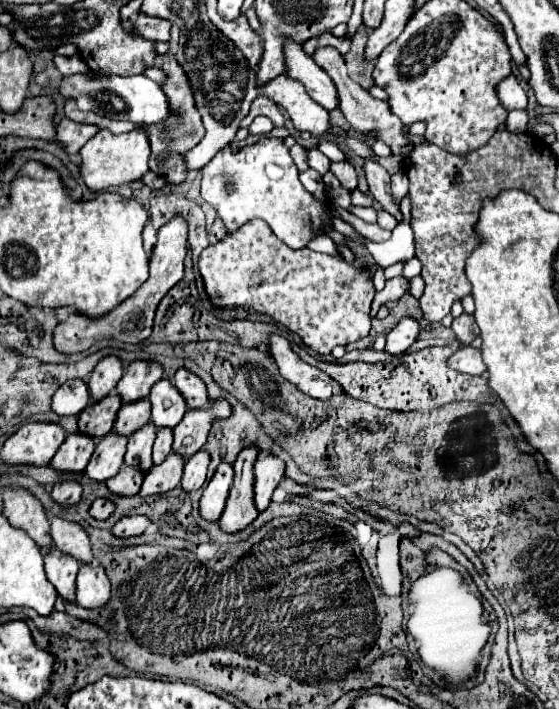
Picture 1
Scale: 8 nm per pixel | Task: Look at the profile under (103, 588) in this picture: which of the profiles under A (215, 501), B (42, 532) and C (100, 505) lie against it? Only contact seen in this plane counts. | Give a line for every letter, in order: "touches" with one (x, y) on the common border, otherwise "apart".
A: apart
B: apart
C: apart

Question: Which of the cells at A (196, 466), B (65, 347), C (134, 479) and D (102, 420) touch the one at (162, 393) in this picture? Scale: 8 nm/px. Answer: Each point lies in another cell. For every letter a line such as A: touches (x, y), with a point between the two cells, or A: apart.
A: apart
B: apart
C: apart
D: apart

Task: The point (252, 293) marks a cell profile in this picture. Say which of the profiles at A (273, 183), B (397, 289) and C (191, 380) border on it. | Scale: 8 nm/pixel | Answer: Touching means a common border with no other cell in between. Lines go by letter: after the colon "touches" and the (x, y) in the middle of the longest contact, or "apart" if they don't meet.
A: touches (272, 232)
B: touches (371, 306)
C: apart

